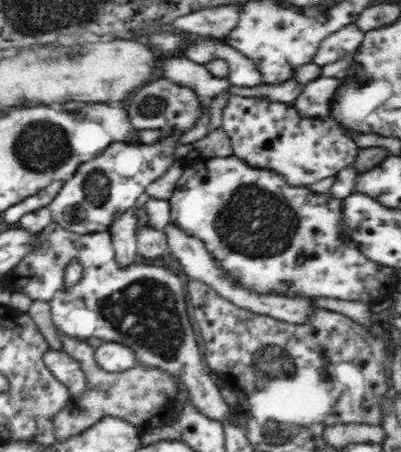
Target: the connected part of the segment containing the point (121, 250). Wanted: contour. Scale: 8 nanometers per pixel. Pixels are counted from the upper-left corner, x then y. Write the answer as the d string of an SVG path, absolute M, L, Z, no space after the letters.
M133 209L117 215L114 224L107 230L112 233L114 260L120 267L127 267L136 262L138 256L136 224L138 224L138 217Z

